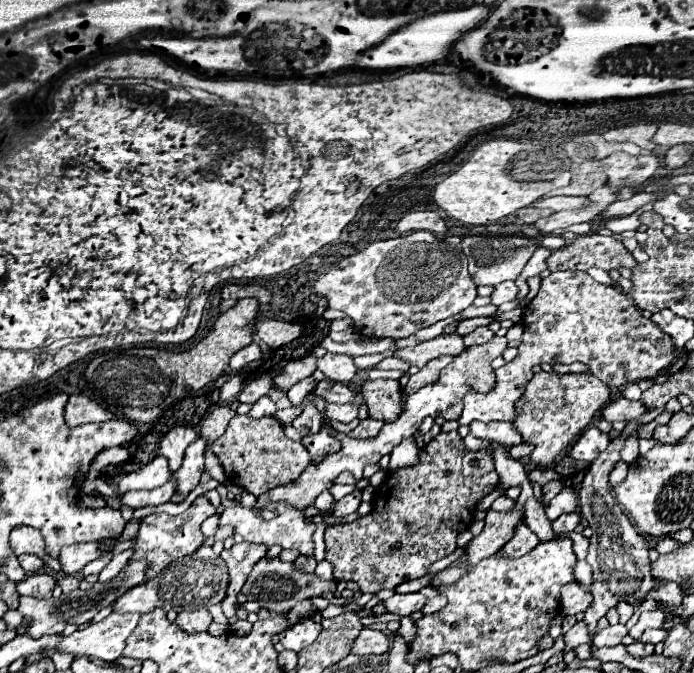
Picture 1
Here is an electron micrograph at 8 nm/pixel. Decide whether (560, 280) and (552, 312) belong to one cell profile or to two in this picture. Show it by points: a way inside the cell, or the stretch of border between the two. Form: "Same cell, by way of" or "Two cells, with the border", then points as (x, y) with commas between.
Same cell, by way of (561, 296)

